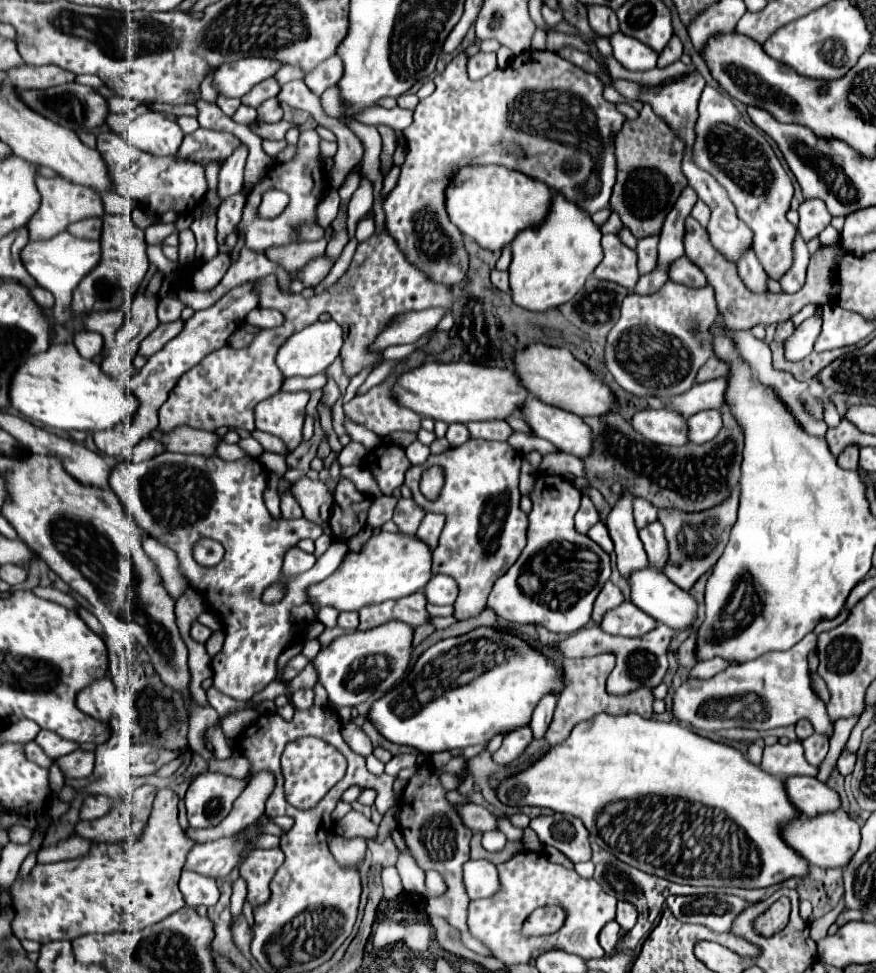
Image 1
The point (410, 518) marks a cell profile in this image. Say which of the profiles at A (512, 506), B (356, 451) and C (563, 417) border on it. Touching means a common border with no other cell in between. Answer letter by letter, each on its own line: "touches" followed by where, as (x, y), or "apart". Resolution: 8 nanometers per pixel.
A: touches (419, 504)
B: apart
C: apart

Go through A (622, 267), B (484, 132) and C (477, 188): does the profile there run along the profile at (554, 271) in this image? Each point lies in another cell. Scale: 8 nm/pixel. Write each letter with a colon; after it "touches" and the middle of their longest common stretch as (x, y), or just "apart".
A: touches (603, 254)
B: touches (572, 202)
C: touches (536, 226)

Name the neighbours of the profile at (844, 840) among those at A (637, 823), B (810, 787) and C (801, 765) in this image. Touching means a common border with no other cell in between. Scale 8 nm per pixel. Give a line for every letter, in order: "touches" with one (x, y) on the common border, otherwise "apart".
A: touches (789, 844)
B: touches (821, 814)
C: apart

